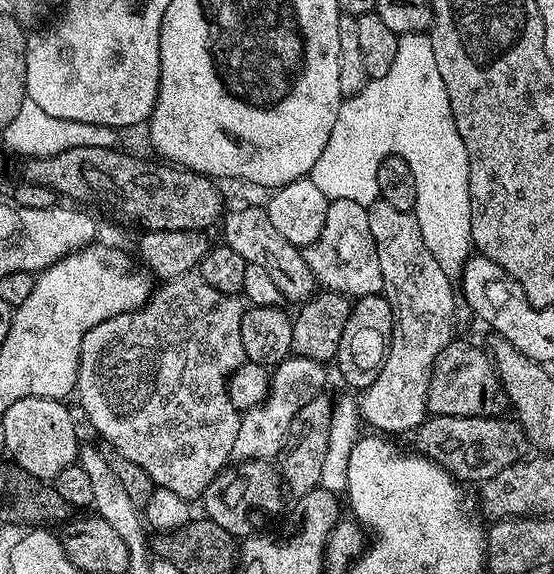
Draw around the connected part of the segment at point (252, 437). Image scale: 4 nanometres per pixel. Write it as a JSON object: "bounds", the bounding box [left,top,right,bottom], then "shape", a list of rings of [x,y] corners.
{"bounds":[232,356,328,462],"shape":[[[289,356],[275,367],[270,374],[268,395],[254,408],[243,411],[238,436],[234,440],[232,458],[241,462],[275,459],[288,438],[288,429],[294,416],[298,416],[298,412],[302,412],[302,408],[306,408],[310,400],[325,393],[324,381],[328,374],[324,369],[313,358],[299,356]]]}

